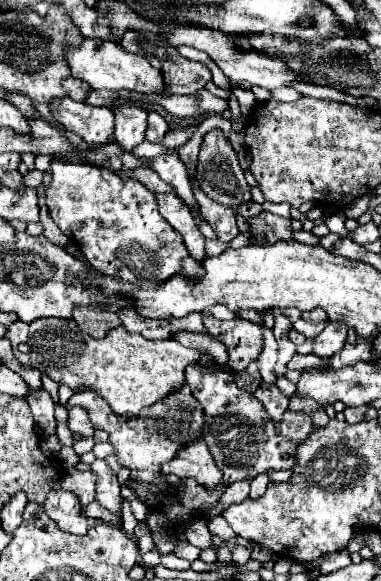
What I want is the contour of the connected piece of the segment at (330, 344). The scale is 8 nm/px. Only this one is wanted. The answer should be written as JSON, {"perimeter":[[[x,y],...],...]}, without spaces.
{"perimeter":[[[330,321],[328,327],[314,339],[312,353],[318,357],[330,359],[332,355],[336,355],[344,347],[346,333],[348,333],[348,325],[344,325],[342,321]]]}

